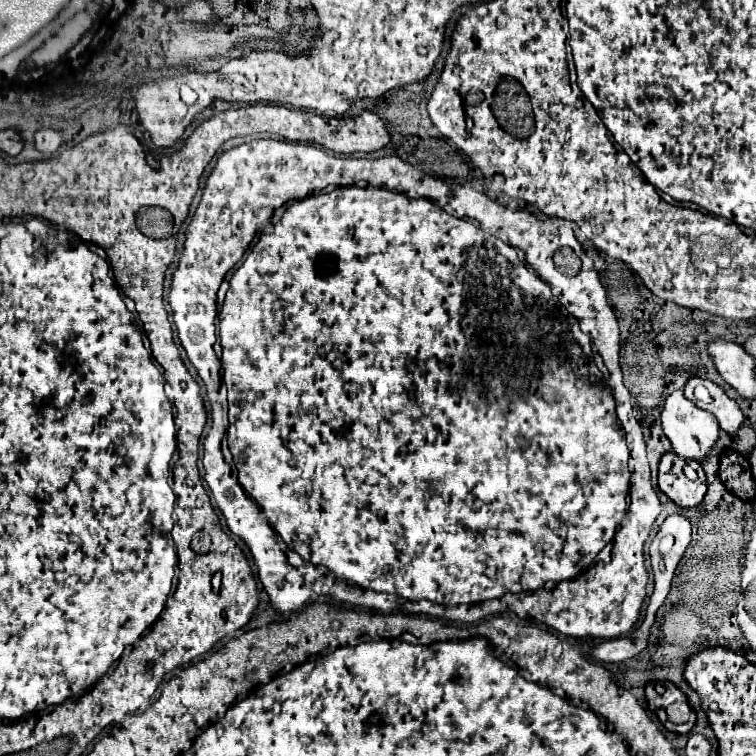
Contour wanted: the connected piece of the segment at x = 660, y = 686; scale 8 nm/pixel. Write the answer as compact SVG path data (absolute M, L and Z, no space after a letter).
M650 681L646 685L646 701L648 701L648 707L654 715L658 715L660 723L668 729L668 731L674 731L674 733L688 733L692 727L694 727L694 721L696 721L696 715L690 715L690 719L686 723L672 723L666 715L666 707L676 703L676 701L686 701L686 695L670 681Z

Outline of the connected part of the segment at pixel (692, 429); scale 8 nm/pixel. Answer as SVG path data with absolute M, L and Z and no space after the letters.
M674 391L666 397L662 411L660 411L660 419L662 419L662 429L666 433L666 437L672 441L672 449L674 453L678 453L684 459L700 459L708 453L708 449L716 443L718 439L718 421L714 415L706 413L704 409L696 407L692 401L688 401L682 391Z

